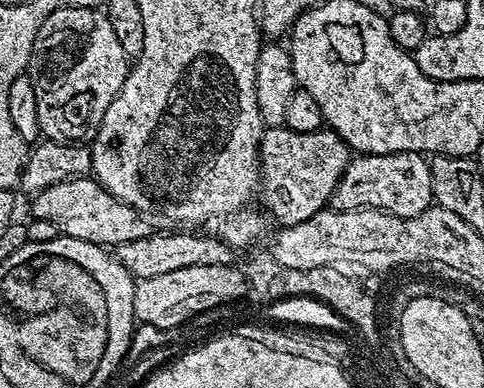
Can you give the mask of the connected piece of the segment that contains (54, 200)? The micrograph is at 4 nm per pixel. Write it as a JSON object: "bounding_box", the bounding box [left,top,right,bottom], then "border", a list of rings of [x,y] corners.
{"bounding_box":[31,176,154,247],"border":[[[91,176],[72,177],[54,183],[31,198],[32,213],[40,221],[53,225],[57,234],[89,241],[95,245],[117,247],[130,240],[142,239],[154,232],[153,222],[114,195],[107,193]]]}

